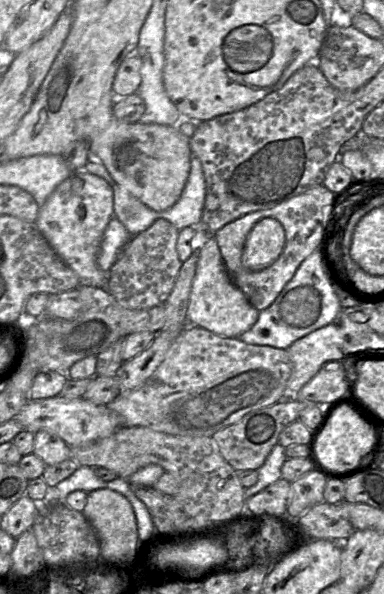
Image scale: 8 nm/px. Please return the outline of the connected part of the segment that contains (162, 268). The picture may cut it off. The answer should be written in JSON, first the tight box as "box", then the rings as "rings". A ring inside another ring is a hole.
{"box":[105,219,182,310],"rings":[[[158,219],[145,231],[132,236],[123,247],[108,272],[105,288],[121,306],[142,310],[166,301],[182,266],[176,250],[179,231],[167,220]]]}

